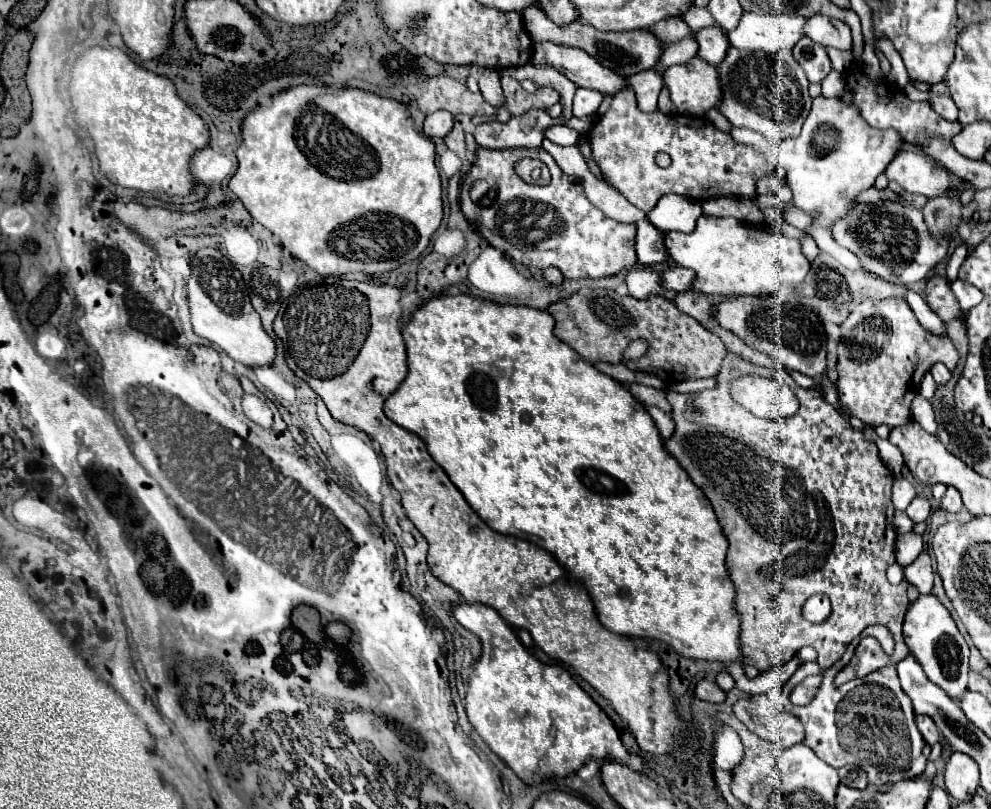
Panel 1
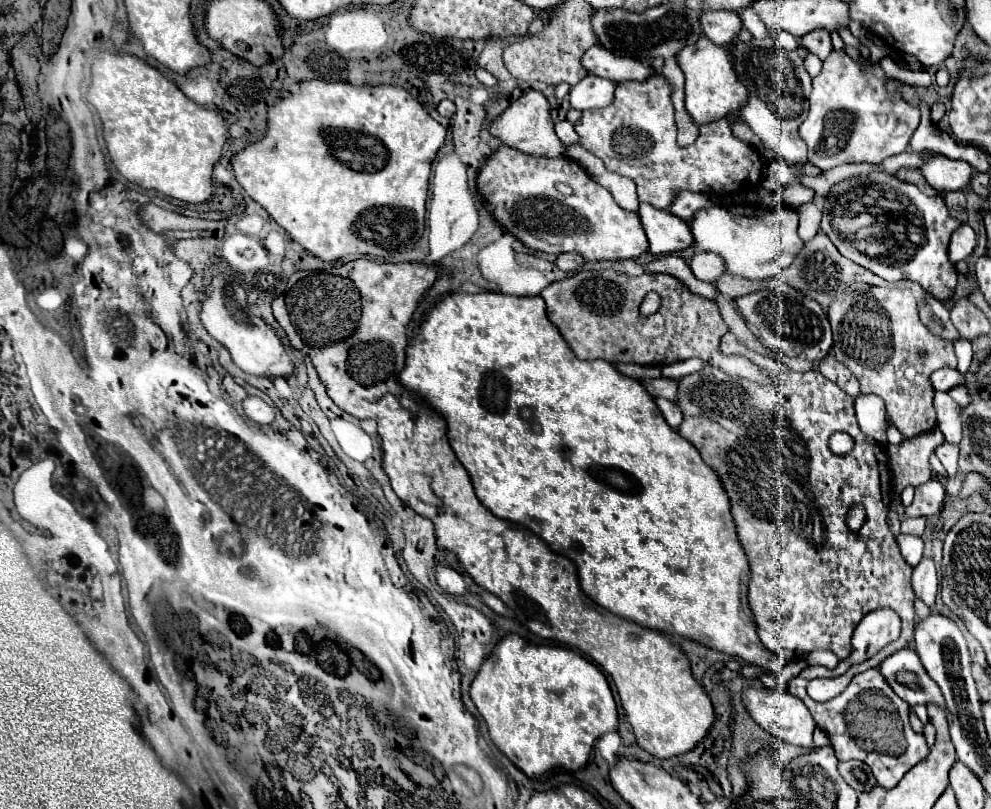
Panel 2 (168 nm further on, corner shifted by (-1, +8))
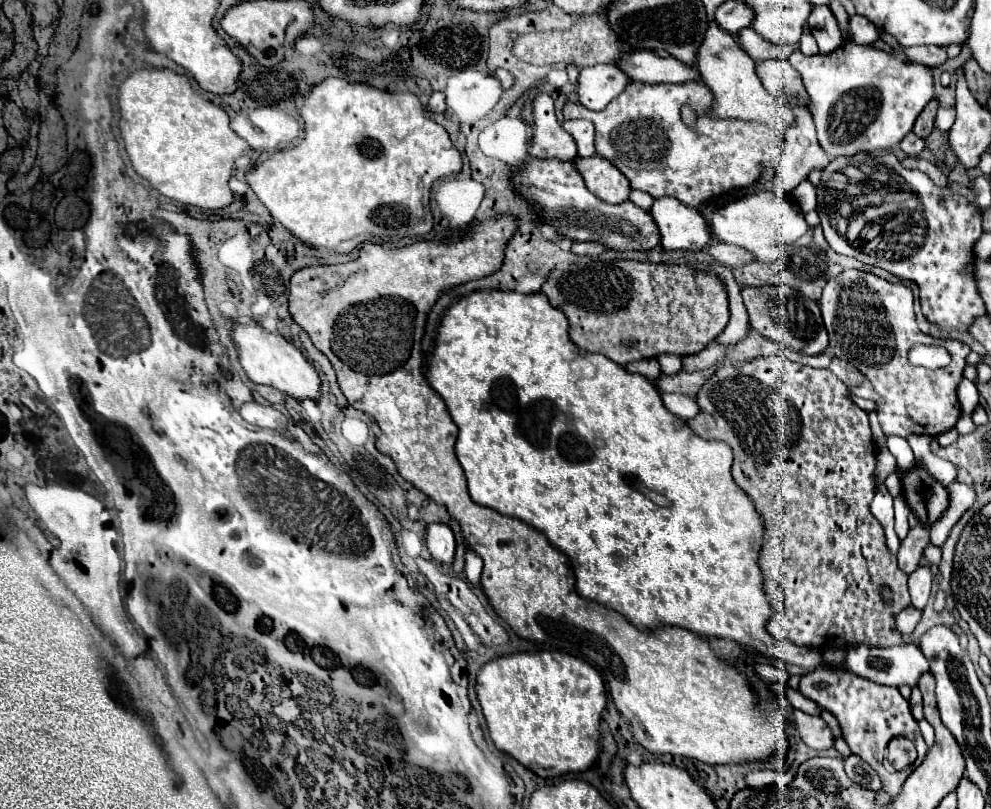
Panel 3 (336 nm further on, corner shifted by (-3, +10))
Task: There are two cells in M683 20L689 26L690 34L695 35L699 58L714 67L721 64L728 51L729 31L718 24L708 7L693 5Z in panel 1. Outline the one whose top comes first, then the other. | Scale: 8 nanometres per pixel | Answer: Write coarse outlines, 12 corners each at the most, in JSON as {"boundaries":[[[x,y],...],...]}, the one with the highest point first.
{"boundaries":[[[693,5],[684,14],[690,34],[716,27],[728,35],[708,7]],[[716,27],[694,35],[699,58],[714,67],[728,51],[727,35]]]}

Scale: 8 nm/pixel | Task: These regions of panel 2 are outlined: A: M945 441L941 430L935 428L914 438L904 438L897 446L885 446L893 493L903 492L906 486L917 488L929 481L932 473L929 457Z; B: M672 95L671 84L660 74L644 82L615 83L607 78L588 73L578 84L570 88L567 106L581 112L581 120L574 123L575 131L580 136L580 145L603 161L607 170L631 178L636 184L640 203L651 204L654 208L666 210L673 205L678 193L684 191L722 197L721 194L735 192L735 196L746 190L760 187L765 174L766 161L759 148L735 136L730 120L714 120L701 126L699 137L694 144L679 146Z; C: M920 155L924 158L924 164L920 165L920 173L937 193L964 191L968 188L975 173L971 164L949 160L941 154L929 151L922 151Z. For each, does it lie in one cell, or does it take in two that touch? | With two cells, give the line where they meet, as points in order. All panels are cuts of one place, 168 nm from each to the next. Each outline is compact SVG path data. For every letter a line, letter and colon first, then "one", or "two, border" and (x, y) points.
A: one
B: two, border (616, 83), (613, 100), (607, 106), (585, 109), (581, 112)
C: one

